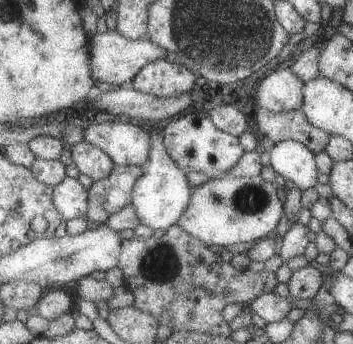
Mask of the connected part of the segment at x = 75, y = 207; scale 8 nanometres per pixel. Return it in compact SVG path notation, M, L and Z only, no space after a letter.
M66 177L64 182L55 187L54 202L65 221L87 217L89 200L89 190L86 190L76 178Z

